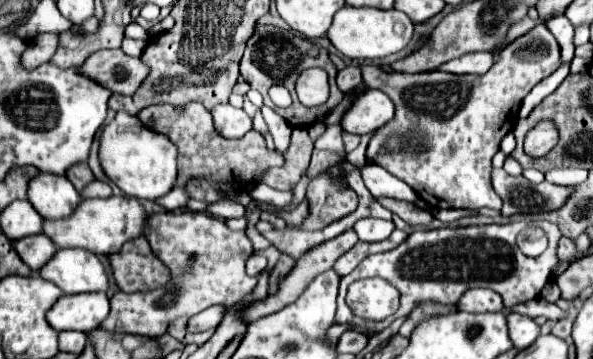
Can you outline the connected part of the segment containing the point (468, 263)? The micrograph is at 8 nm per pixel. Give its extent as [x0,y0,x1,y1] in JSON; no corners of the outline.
[334,222,560,336]

